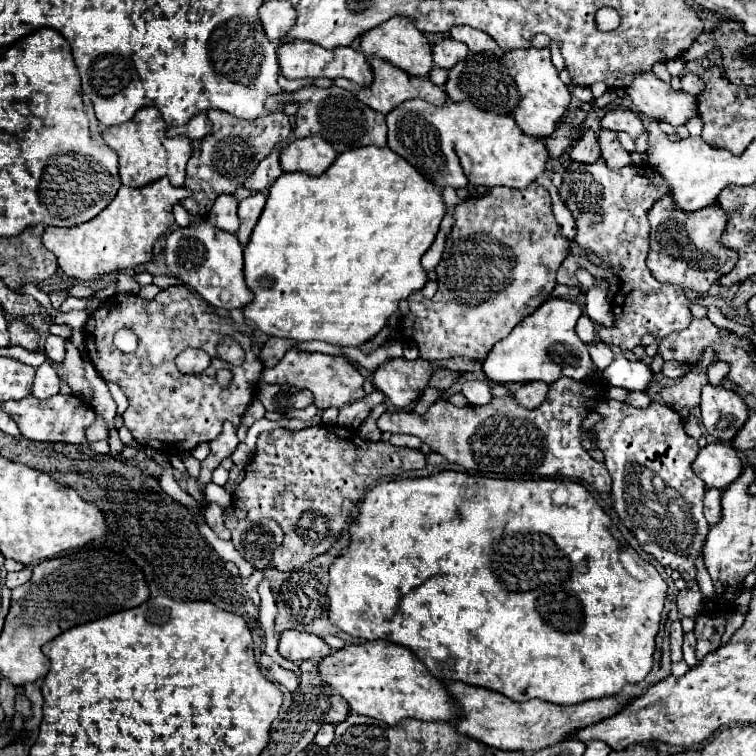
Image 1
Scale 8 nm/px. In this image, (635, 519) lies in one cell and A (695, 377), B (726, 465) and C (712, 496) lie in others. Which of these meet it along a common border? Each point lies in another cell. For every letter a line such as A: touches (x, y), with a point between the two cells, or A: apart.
A: touches (668, 405)
B: touches (696, 473)
C: touches (703, 509)

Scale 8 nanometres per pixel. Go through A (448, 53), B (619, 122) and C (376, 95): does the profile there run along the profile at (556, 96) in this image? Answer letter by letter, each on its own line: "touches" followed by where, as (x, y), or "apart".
A: touches (459, 61)
B: apart
C: touches (446, 93)

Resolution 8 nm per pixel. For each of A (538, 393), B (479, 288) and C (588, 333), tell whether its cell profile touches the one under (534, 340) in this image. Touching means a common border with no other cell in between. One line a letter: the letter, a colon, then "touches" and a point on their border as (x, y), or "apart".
A: touches (537, 380)
B: touches (515, 325)
C: touches (576, 332)

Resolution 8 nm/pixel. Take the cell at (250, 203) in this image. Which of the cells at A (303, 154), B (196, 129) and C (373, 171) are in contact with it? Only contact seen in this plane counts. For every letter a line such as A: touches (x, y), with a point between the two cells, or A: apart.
A: apart
B: apart
C: touches (256, 222)

